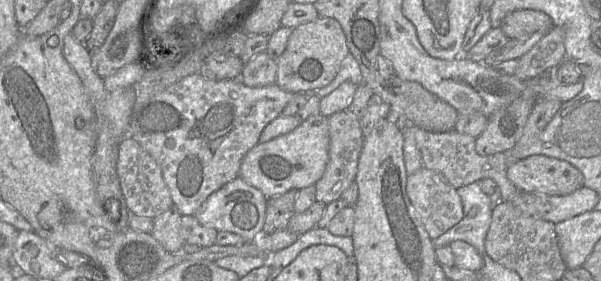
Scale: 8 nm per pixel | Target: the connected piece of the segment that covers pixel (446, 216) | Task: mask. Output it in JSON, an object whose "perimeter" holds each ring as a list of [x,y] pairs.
{"perimeter":[[[422,166],[408,175],[406,191],[431,239],[444,234],[459,223],[464,216],[463,204],[457,189],[440,172]]]}

